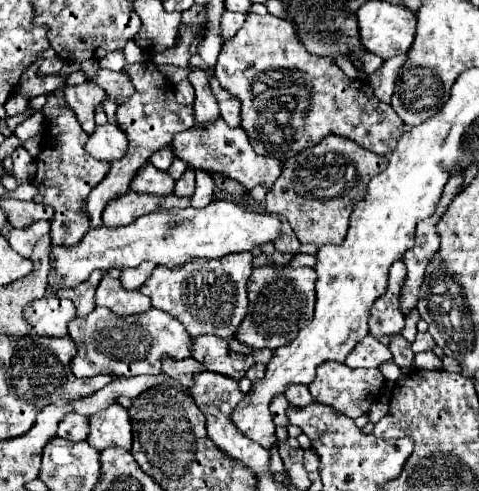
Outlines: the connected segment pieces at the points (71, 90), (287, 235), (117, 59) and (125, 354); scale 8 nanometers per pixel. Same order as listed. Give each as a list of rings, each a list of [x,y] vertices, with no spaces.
[[[89,60],[89,62],[83,62],[81,68],[79,68],[87,80],[79,86],[67,86],[65,88],[65,100],[67,104],[71,106],[71,110],[75,112],[81,128],[91,134],[95,130],[95,106],[107,98],[107,92],[93,80],[95,72],[97,72],[97,64],[95,60]]]
[[[285,222],[285,226],[283,226],[283,230],[281,230],[281,238],[277,240],[275,248],[277,248],[279,252],[283,252],[283,254],[291,254],[291,256],[299,254],[299,248],[301,248],[301,242],[297,240],[295,232],[291,230],[291,226],[289,226],[287,222]]]
[[[111,52],[103,60],[99,60],[99,66],[101,68],[111,68],[111,70],[121,70],[123,64],[125,64],[123,52]]]
[[[97,306],[87,318],[75,318],[75,322],[69,324],[69,336],[77,342],[77,356],[71,362],[71,370],[85,378],[93,374],[161,374],[161,360],[165,356],[173,360],[191,356],[191,336],[187,330],[173,316],[157,308],[135,316],[117,316],[111,310]]]

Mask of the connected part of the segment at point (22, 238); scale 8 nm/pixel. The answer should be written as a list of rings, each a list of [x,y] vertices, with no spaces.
[[[35,222],[33,226],[29,228],[23,228],[23,230],[11,230],[9,234],[9,244],[13,246],[13,250],[25,258],[31,258],[33,254],[33,246],[39,242],[39,238],[47,236],[51,232],[49,228],[49,222]]]

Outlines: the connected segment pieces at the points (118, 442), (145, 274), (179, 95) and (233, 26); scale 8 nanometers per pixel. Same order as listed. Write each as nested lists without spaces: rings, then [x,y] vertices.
[[[113,404],[105,408],[101,414],[93,414],[89,418],[91,430],[87,436],[87,442],[97,448],[99,452],[111,446],[131,450],[133,442],[133,432],[131,432],[131,422],[127,416],[127,410],[121,404]]]
[[[143,262],[143,264],[135,266],[135,268],[125,268],[121,272],[121,278],[119,278],[121,286],[125,290],[139,290],[147,282],[147,278],[151,276],[151,272],[153,272],[155,266],[157,264],[153,264],[153,262]]]
[[[187,78],[181,80],[181,82],[175,86],[175,98],[177,98],[177,102],[181,102],[181,104],[193,104],[195,94],[193,94],[193,86],[191,86],[191,82],[187,82]]]
[[[225,10],[223,18],[221,18],[221,26],[223,26],[223,38],[229,40],[231,34],[235,34],[241,26],[243,26],[243,20],[245,20],[245,14],[237,14],[237,12],[229,12]]]

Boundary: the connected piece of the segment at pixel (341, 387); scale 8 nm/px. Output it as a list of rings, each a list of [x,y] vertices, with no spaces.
[[[323,362],[317,366],[317,376],[309,384],[309,390],[315,402],[329,404],[349,418],[359,418],[361,414],[369,412],[371,404],[379,398],[383,384],[385,378],[377,368],[349,368],[343,362]]]

